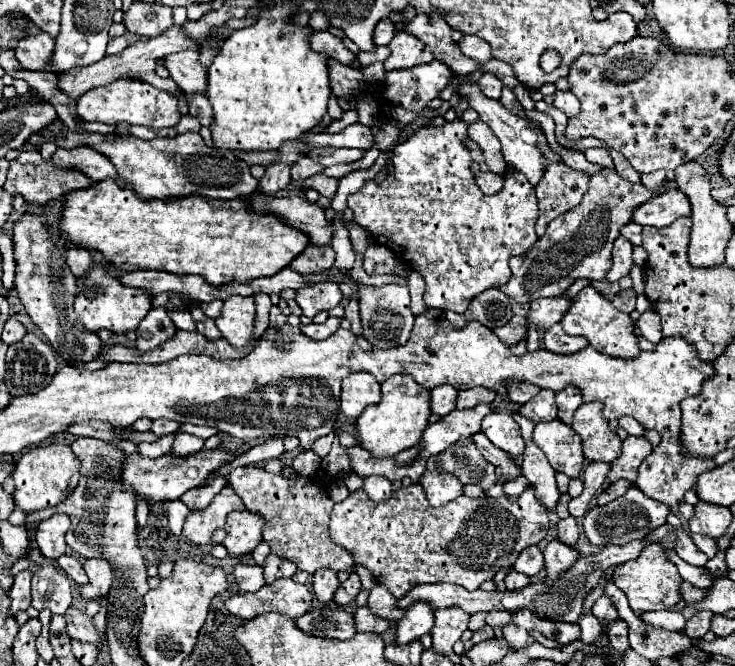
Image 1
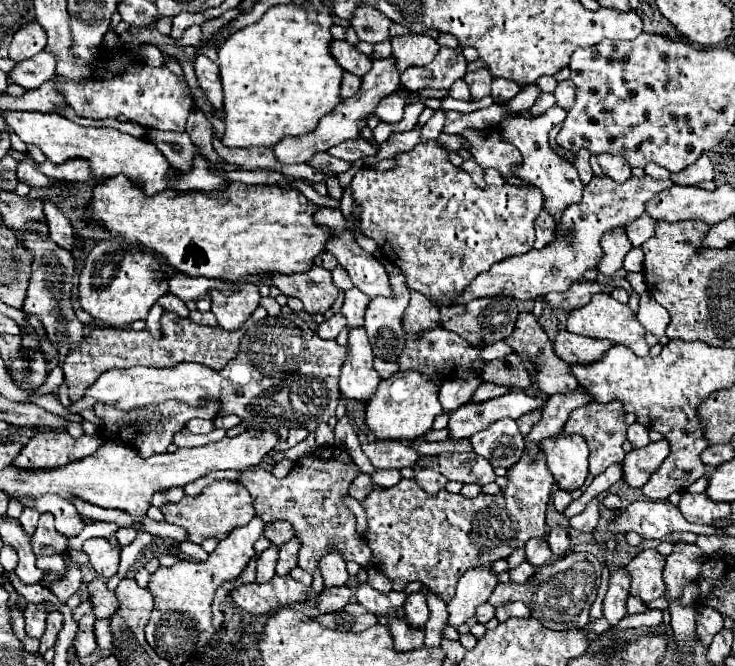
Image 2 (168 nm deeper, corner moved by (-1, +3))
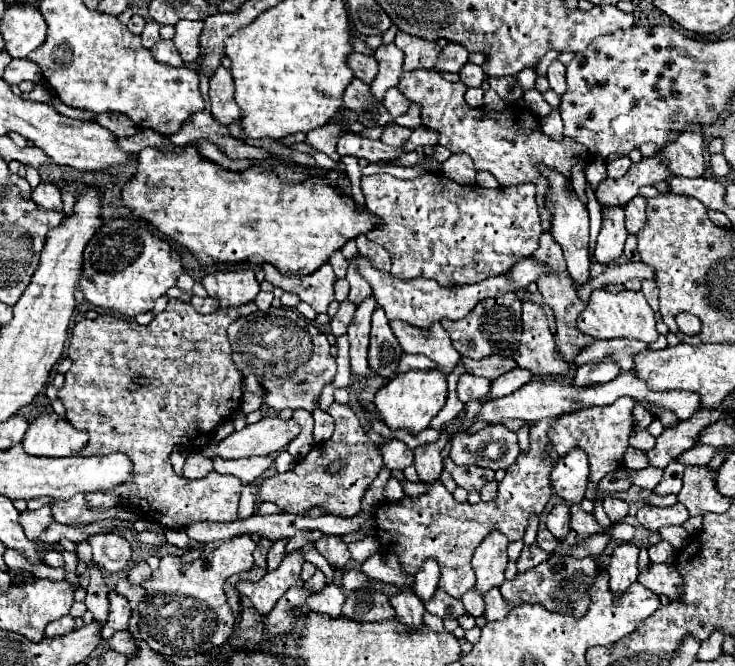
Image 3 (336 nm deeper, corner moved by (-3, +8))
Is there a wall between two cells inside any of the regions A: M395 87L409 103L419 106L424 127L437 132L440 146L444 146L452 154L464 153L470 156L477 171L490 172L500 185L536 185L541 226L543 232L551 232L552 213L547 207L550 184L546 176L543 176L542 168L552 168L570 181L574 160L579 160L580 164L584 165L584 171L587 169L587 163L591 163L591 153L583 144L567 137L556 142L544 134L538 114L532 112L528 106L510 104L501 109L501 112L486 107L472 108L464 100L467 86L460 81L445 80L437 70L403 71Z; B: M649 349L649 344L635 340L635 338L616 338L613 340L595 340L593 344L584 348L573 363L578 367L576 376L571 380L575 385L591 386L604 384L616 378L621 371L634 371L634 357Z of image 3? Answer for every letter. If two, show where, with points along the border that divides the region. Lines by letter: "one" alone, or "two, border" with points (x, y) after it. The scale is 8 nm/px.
A: one
B: two, border (578, 367), (592, 360), (609, 358), (621, 370)

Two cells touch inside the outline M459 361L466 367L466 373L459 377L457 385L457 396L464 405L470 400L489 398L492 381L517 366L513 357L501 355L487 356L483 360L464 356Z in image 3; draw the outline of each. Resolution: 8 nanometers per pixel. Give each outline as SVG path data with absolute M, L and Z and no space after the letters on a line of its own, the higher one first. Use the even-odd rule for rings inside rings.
M501 355L487 356L483 360L474 360L464 356L459 361L466 367L466 373L488 378L491 381L496 380L501 374L507 374L517 366L513 357Z
M464 373L458 380L457 396L466 405L470 400L486 400L489 398L492 381L473 374Z

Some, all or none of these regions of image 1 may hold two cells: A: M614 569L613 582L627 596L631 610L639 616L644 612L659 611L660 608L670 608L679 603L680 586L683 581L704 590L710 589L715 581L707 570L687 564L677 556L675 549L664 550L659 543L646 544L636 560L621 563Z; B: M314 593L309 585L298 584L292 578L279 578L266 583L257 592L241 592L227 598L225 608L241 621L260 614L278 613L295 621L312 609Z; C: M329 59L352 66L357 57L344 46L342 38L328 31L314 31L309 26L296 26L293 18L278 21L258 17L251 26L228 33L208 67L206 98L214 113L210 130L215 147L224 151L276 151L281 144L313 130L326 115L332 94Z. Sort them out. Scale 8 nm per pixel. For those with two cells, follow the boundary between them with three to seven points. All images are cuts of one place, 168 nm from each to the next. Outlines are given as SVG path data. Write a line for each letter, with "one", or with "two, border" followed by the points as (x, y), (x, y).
A: two, border (665, 550), (664, 555), (676, 567), (678, 575), (683, 580)
B: one
C: two, border (314, 31), (309, 36), (309, 46), (330, 58)

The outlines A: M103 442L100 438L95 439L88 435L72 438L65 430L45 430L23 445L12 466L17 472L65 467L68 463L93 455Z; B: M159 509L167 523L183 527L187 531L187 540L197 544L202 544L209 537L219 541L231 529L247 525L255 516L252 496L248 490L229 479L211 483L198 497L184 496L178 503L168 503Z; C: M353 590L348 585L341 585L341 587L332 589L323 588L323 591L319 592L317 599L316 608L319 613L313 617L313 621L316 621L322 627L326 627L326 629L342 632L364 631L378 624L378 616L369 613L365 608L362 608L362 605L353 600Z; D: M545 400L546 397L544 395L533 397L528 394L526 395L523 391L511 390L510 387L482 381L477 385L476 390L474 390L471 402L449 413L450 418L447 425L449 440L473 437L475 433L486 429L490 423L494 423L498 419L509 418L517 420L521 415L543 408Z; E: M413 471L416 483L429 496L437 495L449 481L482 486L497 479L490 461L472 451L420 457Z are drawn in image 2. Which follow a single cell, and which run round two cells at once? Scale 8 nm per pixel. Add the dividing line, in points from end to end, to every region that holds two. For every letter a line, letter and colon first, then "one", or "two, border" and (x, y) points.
A: one
B: one
C: two, border (353, 600), (332, 612), (318, 613)
D: two, border (510, 391), (481, 402), (471, 402)
E: two, border (434, 457), (438, 470), (449, 480)

